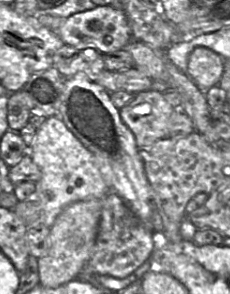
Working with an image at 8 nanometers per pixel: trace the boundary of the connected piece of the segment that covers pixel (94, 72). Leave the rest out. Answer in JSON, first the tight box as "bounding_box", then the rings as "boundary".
{"bounding_box":[53,44,105,82],"boundary":[[[64,44],[53,55],[53,67],[65,78],[84,73],[91,82],[96,82],[105,69],[103,54],[93,48],[77,49]]]}

